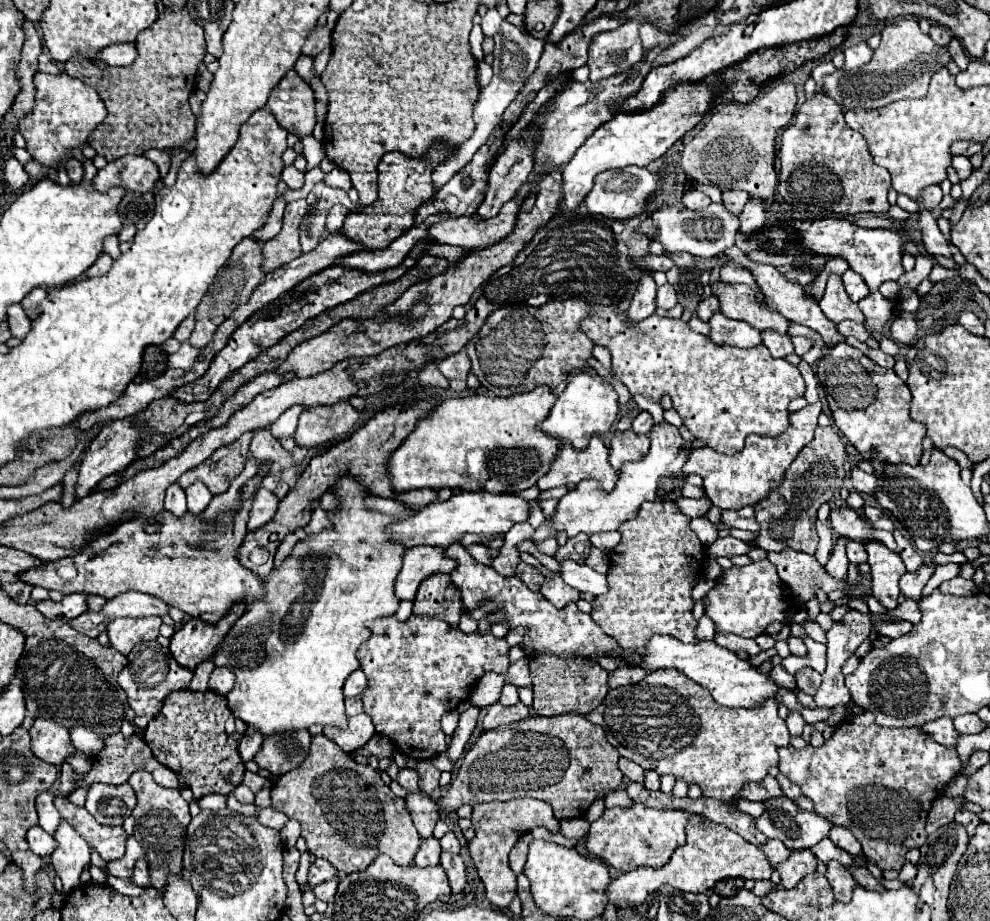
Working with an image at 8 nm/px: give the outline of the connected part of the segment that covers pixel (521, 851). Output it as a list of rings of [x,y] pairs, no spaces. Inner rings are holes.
[[[531,834],[521,836],[521,840],[517,840],[517,844],[513,846],[513,850],[509,854],[509,864],[511,864],[511,870],[515,874],[523,872],[523,866],[525,866],[525,860],[527,860],[527,848],[529,848],[531,840],[533,840]]]

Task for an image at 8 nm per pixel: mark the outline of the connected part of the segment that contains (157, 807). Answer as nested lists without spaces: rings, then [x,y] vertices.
[[[135,772],[129,778],[131,788],[137,794],[137,806],[133,810],[135,824],[135,840],[145,848],[145,860],[149,862],[149,886],[157,888],[159,892],[165,890],[169,874],[181,876],[181,860],[183,860],[183,848],[185,848],[185,832],[191,822],[189,816],[189,804],[181,796],[181,790],[169,790],[155,784],[155,780],[149,776],[149,772]]]

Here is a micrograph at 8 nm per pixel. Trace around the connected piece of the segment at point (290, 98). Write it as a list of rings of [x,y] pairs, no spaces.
[[[289,70],[283,80],[271,90],[267,106],[277,116],[279,124],[301,136],[311,134],[315,126],[315,96],[313,88],[303,82],[295,70]]]

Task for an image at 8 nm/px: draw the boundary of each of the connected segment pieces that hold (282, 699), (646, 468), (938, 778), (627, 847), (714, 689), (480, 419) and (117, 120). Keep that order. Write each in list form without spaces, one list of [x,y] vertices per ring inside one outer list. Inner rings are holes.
[[[345,476],[345,480],[337,480],[331,492],[339,498],[339,506],[327,514],[333,526],[319,534],[309,534],[295,544],[283,564],[273,568],[271,578],[265,580],[267,598],[257,600],[257,604],[249,604],[247,612],[231,626],[225,640],[211,656],[215,666],[227,666],[237,676],[233,690],[227,694],[229,710],[235,718],[255,726],[263,736],[309,728],[311,724],[345,728],[347,716],[343,706],[343,684],[347,676],[359,668],[357,648],[371,636],[365,622],[379,616],[391,616],[399,608],[393,586],[401,570],[405,548],[401,548],[401,544],[393,544],[393,540],[385,540],[385,528],[393,524],[393,520],[413,516],[415,508],[405,506],[401,516],[373,512],[365,506],[365,498],[371,494],[367,494],[355,480],[349,480],[349,476]]]
[[[669,422],[655,424],[649,432],[651,448],[645,454],[645,458],[623,464],[619,470],[619,480],[611,492],[601,490],[601,484],[595,480],[585,480],[577,484],[573,490],[569,490],[557,504],[557,510],[551,518],[547,518],[531,536],[533,542],[543,542],[547,538],[557,538],[559,532],[565,532],[567,538],[573,538],[577,534],[595,534],[605,530],[617,530],[625,520],[631,520],[637,516],[641,502],[669,502],[681,498],[681,490],[685,484],[687,474],[681,472],[685,466],[685,460],[691,456],[693,446],[691,442],[685,442],[675,426]]]
[[[863,712],[859,716],[849,714],[845,722],[835,728],[833,736],[825,740],[825,744],[819,748],[779,748],[777,768],[791,782],[801,786],[803,796],[813,802],[819,816],[827,818],[835,826],[845,826],[853,832],[853,836],[863,846],[863,854],[867,860],[877,862],[881,870],[899,872],[907,862],[907,850],[921,848],[921,844],[927,840],[925,822],[931,804],[937,796],[945,792],[945,786],[951,782],[951,778],[959,774],[961,760],[953,748],[929,740],[929,736],[921,732],[921,728],[881,728],[875,724],[871,712]]]
[[[633,804],[631,808],[605,810],[599,820],[591,824],[587,834],[587,850],[591,856],[601,858],[619,872],[631,872],[641,866],[661,868],[677,846],[685,844],[685,826],[691,812],[685,810],[657,810],[645,804]]]
[[[653,636],[647,644],[645,656],[641,658],[641,666],[647,670],[677,668],[687,678],[707,688],[715,698],[715,702],[723,706],[753,708],[757,704],[763,704],[765,700],[775,700],[781,690],[781,686],[777,686],[769,674],[757,670],[749,660],[741,660],[735,652],[711,640],[703,640],[697,644],[683,644],[673,636]]]
[[[545,384],[533,392],[521,392],[509,398],[495,398],[485,394],[451,398],[425,420],[421,420],[413,434],[393,452],[389,472],[395,490],[407,492],[411,488],[455,488],[485,490],[491,494],[521,492],[537,484],[549,470],[553,456],[561,444],[545,432],[537,432],[537,424],[549,416],[557,396]],[[475,452],[475,468],[469,464],[469,454]]]
[[[165,8],[159,18],[137,36],[139,56],[125,68],[99,68],[83,56],[65,62],[65,72],[91,84],[107,106],[107,118],[93,130],[89,144],[107,162],[127,154],[143,154],[149,148],[181,146],[195,134],[195,114],[189,108],[189,94],[195,88],[197,68],[205,56],[203,28],[189,16],[187,8],[179,12]]]

